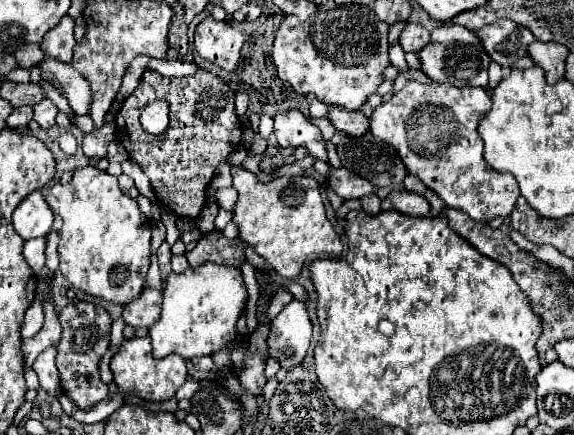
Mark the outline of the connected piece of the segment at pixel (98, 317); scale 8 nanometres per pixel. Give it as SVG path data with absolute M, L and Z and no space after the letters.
M69 302L59 312L59 322L63 326L63 338L57 346L57 370L61 388L77 408L93 408L107 398L107 384L103 384L99 378L99 360L109 348L111 316L105 308L99 308L91 302Z

